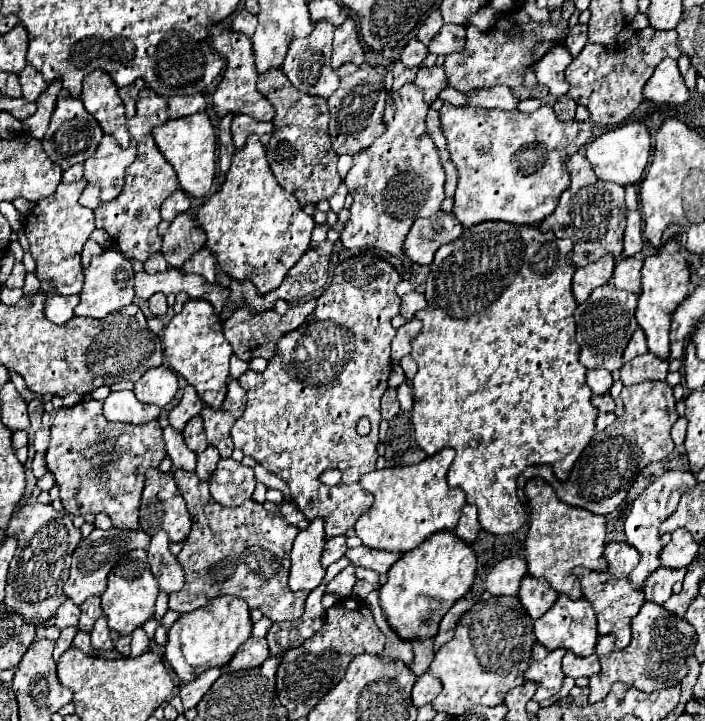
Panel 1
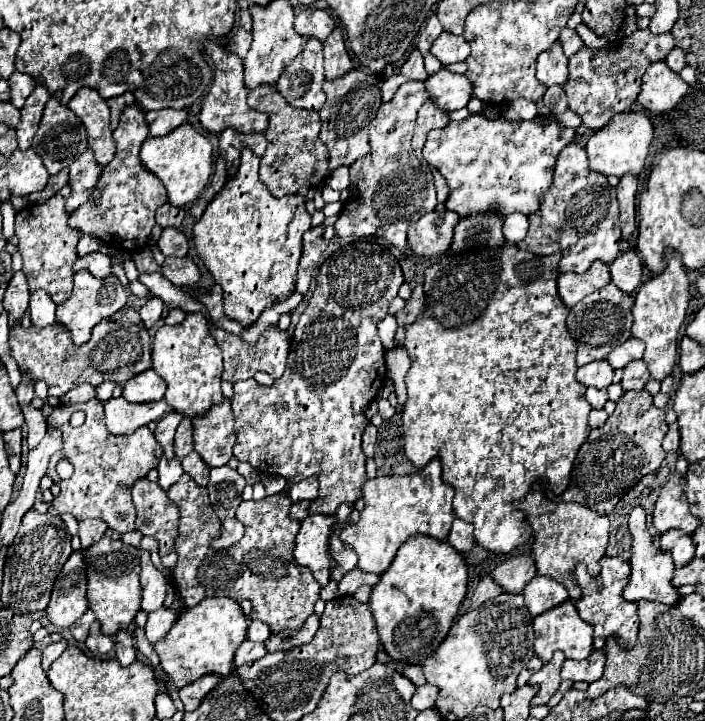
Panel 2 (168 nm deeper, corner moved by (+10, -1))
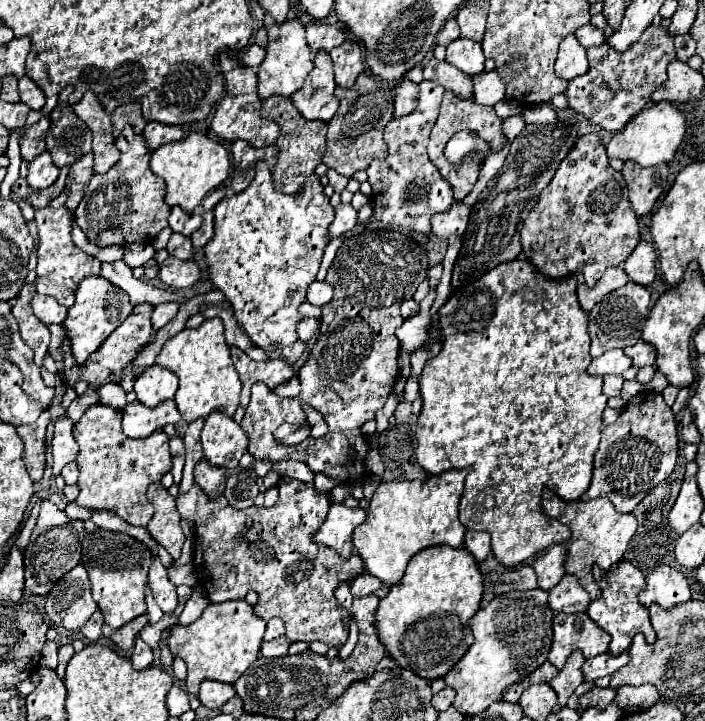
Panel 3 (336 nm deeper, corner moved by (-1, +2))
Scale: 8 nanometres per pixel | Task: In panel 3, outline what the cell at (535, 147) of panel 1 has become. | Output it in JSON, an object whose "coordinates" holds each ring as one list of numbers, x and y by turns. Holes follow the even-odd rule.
{"coordinates":[[459,132,455,134,455,138,451,138,451,142,445,146,445,156,449,162,459,162,463,160,465,156,475,156,479,152,485,152,489,154,489,148,487,144,483,144,483,140,475,138,475,134,471,132]]}

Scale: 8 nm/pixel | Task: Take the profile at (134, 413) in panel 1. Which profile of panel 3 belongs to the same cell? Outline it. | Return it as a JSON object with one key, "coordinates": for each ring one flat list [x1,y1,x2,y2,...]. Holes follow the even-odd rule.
{"coordinates":[[135,400,123,408,123,432,129,438,147,438,157,428,163,428,165,424,177,424,179,420,181,418,173,400,161,402,155,408,143,406,139,400]]}

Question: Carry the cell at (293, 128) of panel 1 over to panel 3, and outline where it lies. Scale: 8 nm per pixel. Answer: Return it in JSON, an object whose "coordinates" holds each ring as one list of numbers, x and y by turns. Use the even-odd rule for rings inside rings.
{"coordinates":[[267,98,267,102,263,102,261,116,279,124,279,138,277,138,279,160,273,170,275,190,283,192,283,194,295,194,303,186,303,182,315,172,315,168,321,164,321,158,325,154,327,124,305,120,295,110,295,106,291,104,289,98]]}

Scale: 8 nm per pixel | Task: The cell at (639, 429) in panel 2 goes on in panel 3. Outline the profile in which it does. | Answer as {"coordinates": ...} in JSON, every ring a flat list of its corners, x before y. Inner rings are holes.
{"coordinates":[[643,392,623,408,615,424,601,434,601,446,595,454,593,482,583,498,609,498,619,512,633,512,651,488,667,480,677,462,677,424,671,408,661,394]]}

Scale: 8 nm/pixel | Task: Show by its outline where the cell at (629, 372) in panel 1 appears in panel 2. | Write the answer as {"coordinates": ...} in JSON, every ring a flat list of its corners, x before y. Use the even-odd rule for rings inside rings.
{"coordinates":[[630,361,622,371,624,371,624,375,622,375,620,385,624,391,628,391,628,389,640,391,640,389,644,389,646,381,650,379,648,367,644,361]]}

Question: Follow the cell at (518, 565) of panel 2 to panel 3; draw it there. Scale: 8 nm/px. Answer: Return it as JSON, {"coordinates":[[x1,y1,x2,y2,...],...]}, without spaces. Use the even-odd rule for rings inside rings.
{"coordinates":[[557,544,533,562,535,572,539,572,539,588,549,592,559,584,559,580,565,576,565,558,567,544]]}

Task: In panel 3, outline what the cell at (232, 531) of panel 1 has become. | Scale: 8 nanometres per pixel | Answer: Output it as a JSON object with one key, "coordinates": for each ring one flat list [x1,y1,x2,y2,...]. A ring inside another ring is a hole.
{"coordinates":[[281,478,279,500,271,508,245,508,235,510,227,504,225,496,215,500,207,498,199,486,193,486,187,494,179,494,177,510,181,518,187,518,195,528,195,556,193,566,199,566,203,574,203,586,211,602,227,602,227,600,243,600,247,590,255,590,258,602,254,612,265,620,281,618,287,628,287,638,291,642,325,642,329,648,341,648,347,642,349,628,343,624,343,616,339,612,339,602,335,600,335,590,341,582,349,582,361,574,365,574,365,564,359,556,339,558,335,550,319,546,313,542,313,534,325,522,327,510,331,506,331,498,325,492,319,492,313,482,299,482,293,478],[245,518,253,518,253,526,245,526]]}

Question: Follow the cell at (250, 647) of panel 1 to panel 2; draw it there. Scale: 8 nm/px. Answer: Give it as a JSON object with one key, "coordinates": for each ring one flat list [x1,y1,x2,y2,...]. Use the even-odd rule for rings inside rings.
{"coordinates":[[244,639,244,643,240,645,240,649,234,655,234,667,242,667,242,665,246,665,250,661,256,661,256,659,264,657,266,653,268,651,266,651,264,643,252,643,252,641]]}

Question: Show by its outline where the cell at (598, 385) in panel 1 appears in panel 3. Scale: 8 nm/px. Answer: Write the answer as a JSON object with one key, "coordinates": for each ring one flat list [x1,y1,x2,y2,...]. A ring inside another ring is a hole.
{"coordinates":[[609,350,599,358,593,358,593,362,589,364,589,374,599,374,599,376,623,374,629,366,631,358,627,358,623,350]]}

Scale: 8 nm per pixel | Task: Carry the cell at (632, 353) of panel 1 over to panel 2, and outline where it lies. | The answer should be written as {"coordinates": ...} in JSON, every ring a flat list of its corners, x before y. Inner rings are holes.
{"coordinates":[[626,339,624,343,616,345,616,349,612,349,612,353,608,355,608,363,616,369,622,369,626,363,634,361,634,359,642,359,644,353,644,343,640,339]]}

